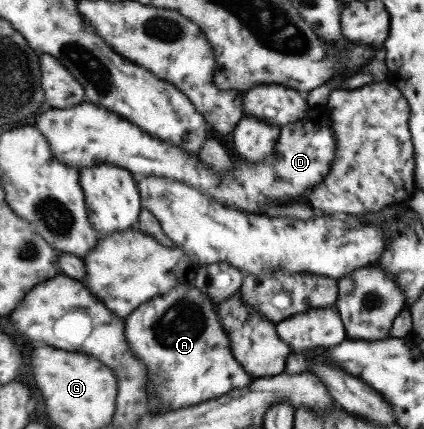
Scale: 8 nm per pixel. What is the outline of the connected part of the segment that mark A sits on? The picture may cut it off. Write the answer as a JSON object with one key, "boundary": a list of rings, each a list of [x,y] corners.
{"boundary":[[[193,283],[183,284],[144,301],[123,319],[124,338],[129,352],[145,366],[148,375],[146,388],[156,393],[156,407],[163,412],[201,404],[233,389],[245,389],[253,379],[231,355],[229,340],[216,314],[216,303],[201,293]]]}

